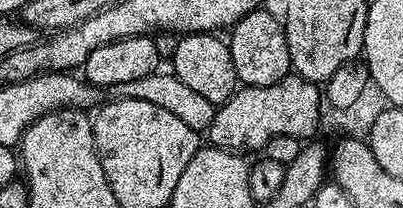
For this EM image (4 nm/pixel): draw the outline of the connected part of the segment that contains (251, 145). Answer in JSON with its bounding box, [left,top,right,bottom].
[208,73,324,152]

